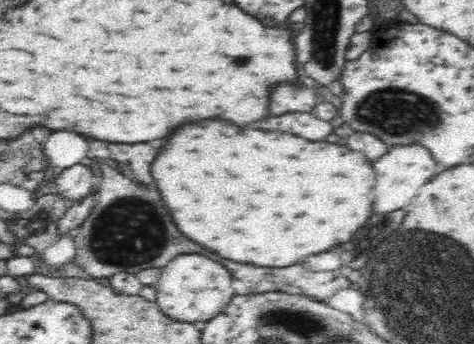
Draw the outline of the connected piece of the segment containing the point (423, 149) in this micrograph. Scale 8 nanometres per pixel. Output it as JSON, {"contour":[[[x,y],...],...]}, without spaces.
{"contour":[[[396,143],[385,155],[377,159],[377,171],[379,171],[377,211],[391,211],[409,205],[415,199],[415,189],[419,189],[423,183],[429,183],[441,171],[441,165],[433,150],[425,144]]]}

